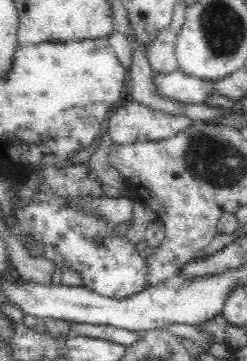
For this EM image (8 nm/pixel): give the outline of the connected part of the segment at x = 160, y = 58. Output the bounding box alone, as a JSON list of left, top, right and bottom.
[146,27,180,74]

